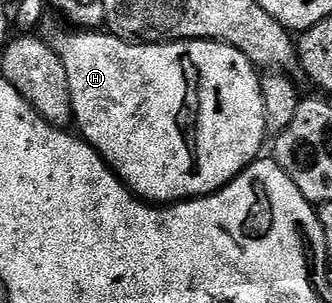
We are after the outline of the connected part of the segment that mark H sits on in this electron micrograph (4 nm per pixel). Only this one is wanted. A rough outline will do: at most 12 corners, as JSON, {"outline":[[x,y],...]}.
{"outline":[[45,19],[75,127],[133,196],[261,155],[256,65]]}

